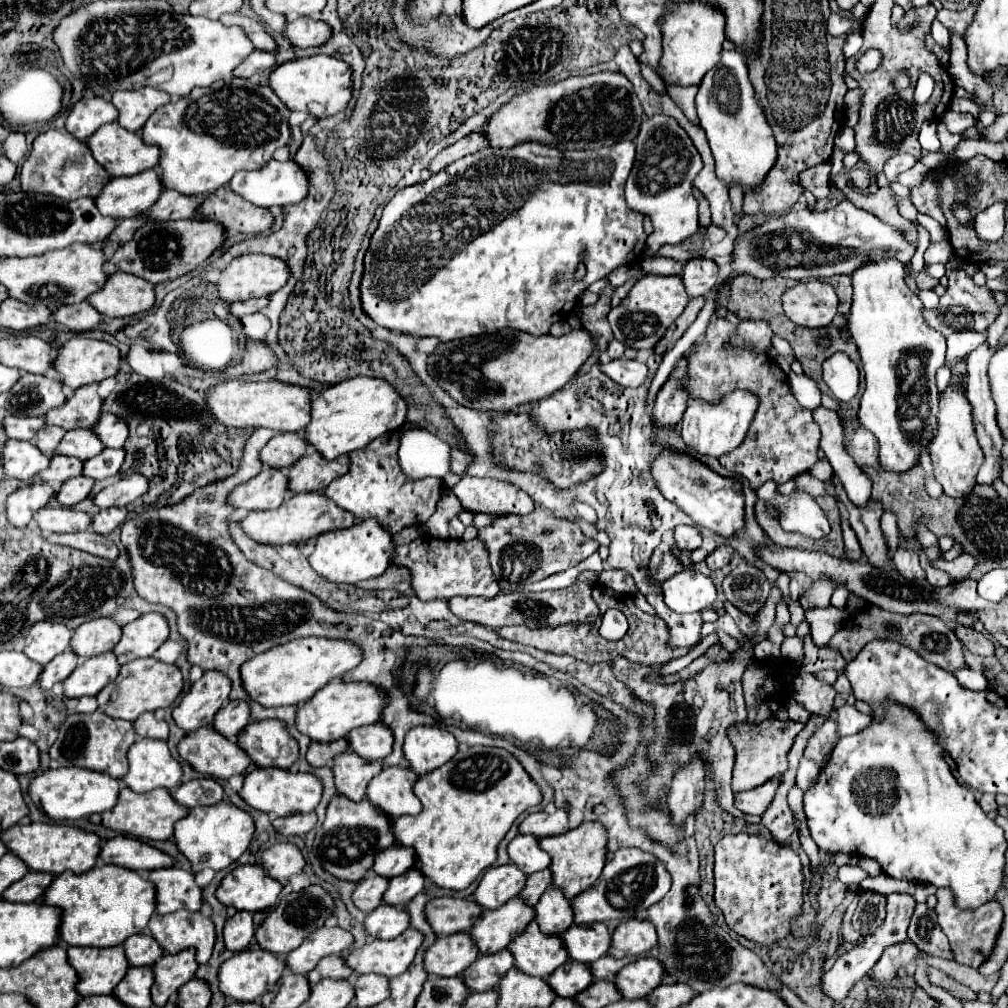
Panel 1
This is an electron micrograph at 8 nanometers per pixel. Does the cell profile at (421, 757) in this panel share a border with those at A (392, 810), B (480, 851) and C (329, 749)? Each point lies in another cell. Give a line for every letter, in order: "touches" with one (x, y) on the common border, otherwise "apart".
A: touches (412, 769)
B: touches (442, 764)
C: apart

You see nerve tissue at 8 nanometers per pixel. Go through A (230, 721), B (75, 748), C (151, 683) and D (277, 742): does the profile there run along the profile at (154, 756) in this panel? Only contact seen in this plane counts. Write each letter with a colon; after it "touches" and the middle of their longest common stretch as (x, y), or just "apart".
A: apart
B: touches (128, 759)
C: apart
D: apart

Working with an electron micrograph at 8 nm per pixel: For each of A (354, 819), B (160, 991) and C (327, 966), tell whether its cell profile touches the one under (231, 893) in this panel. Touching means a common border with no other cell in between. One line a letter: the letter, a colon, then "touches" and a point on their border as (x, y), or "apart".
A: apart
B: apart
C: apart

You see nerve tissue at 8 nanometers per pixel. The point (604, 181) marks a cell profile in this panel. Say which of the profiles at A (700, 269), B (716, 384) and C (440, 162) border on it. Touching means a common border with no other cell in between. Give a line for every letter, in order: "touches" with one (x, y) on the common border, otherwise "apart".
A: apart
B: apart
C: touches (461, 158)

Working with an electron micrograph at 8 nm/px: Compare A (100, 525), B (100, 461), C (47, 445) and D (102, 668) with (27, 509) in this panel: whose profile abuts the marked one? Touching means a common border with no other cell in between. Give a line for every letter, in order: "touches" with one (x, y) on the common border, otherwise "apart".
A: apart
B: apart
C: apart
D: apart

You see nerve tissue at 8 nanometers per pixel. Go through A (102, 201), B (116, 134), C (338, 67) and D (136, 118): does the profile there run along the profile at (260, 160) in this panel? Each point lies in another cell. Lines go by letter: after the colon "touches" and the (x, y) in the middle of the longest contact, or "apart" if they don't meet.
A: touches (161, 178)
B: touches (154, 145)
C: touches (278, 97)
D: touches (153, 112)

